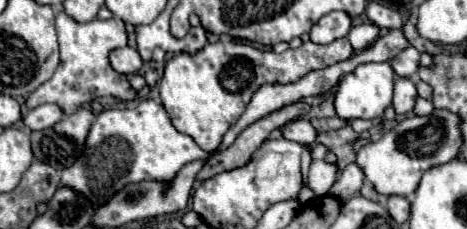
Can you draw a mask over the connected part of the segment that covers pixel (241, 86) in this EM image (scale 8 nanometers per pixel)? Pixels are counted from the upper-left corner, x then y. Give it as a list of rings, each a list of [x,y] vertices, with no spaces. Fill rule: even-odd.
[[[219,38],[217,42],[207,44],[195,56],[173,56],[165,64],[159,94],[173,126],[179,132],[191,136],[205,152],[213,152],[221,144],[223,134],[245,112],[251,96],[259,90],[259,86],[297,82],[305,76],[305,72],[327,68],[351,58],[351,54],[353,48],[347,38],[339,38],[325,46],[303,42],[299,48],[289,48],[281,54],[235,38]]]

